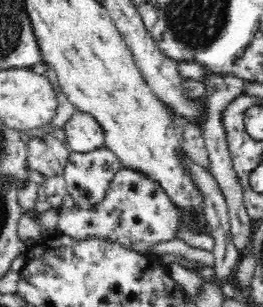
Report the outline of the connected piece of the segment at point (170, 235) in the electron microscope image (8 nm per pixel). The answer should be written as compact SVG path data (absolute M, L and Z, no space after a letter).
M121 166L115 173L105 197L97 203L81 209L77 205L73 207L59 206L59 226L58 234L80 239L99 239L103 241L115 242L119 245L136 251L141 255L148 255L155 251L162 242L172 242L179 237L181 229L193 231L195 233L207 233L206 223L201 215L185 212L179 208L164 188L153 179L150 179L144 172L136 168Z

